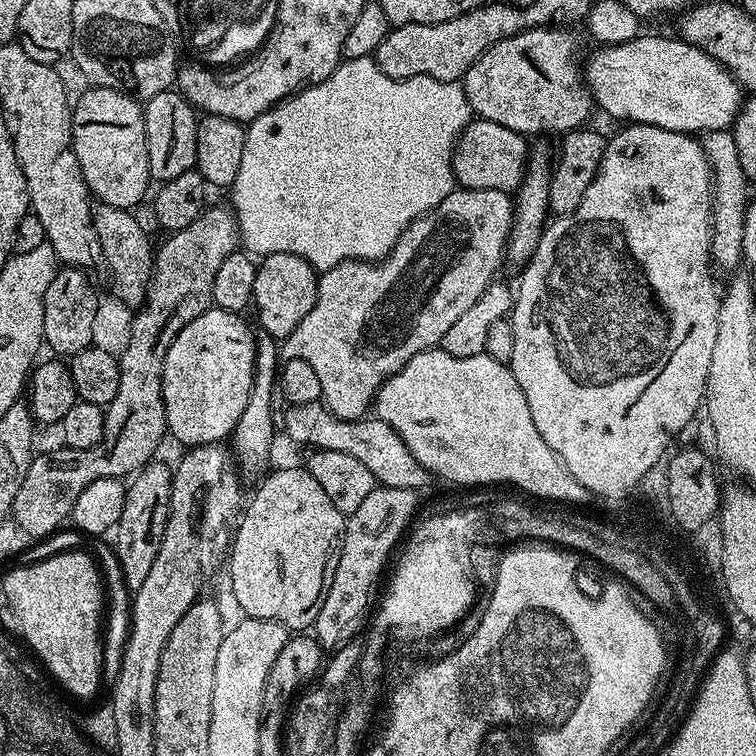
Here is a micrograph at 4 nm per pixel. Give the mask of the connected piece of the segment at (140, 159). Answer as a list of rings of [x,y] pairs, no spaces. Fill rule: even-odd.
[[[95,86],[89,87],[87,90],[81,91],[81,96],[74,100],[72,109],[72,149],[78,158],[78,166],[82,170],[82,178],[86,182],[89,193],[99,203],[109,204],[110,206],[118,206],[129,210],[135,209],[135,204],[143,198],[148,192],[148,184],[150,185],[150,177],[148,174],[148,155],[146,154],[146,134],[144,133],[144,109],[141,101],[128,96],[125,92],[119,92],[113,88],[98,88]]]

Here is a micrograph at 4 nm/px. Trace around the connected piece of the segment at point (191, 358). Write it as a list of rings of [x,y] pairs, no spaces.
[[[215,306],[207,308],[181,330],[178,338],[170,342],[170,350],[166,350],[166,366],[162,370],[166,422],[171,439],[173,436],[183,446],[227,441],[236,429],[238,418],[242,418],[242,410],[246,410],[246,398],[250,398],[256,365],[256,338],[254,328],[244,318],[238,312],[227,312]]]

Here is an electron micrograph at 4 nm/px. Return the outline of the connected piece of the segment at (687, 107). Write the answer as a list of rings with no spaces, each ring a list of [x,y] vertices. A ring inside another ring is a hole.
[[[635,36],[630,42],[606,44],[595,49],[592,57],[587,57],[582,71],[592,92],[597,109],[616,120],[628,124],[649,124],[671,132],[703,134],[731,129],[740,113],[742,87],[728,69],[698,46],[688,44],[681,38],[671,40],[668,36]]]

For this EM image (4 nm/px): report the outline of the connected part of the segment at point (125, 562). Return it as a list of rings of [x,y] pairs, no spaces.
[[[156,463],[145,464],[131,477],[127,485],[126,506],[122,506],[122,518],[114,529],[116,557],[122,566],[126,586],[130,590],[140,588],[150,575],[150,566],[154,566],[154,554],[158,554],[158,546],[162,542],[162,534],[168,521],[173,469],[169,465],[167,468],[164,464]]]

